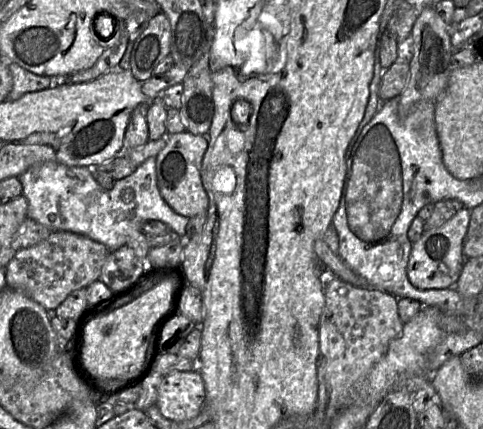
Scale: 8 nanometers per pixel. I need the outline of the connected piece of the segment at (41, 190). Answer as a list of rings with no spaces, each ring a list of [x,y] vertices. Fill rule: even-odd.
[[[156,157],[148,158],[131,175],[117,180],[110,190],[104,190],[97,183],[92,168],[67,166],[52,161],[34,165],[19,175],[18,178],[22,184],[22,195],[28,201],[28,218],[53,231],[71,231],[82,234],[105,245],[109,250],[117,250],[127,244],[132,234],[141,231],[144,222],[159,220],[168,225],[171,231],[185,240],[186,227],[190,218],[176,213],[163,199],[157,185]],[[128,189],[132,190],[133,199],[126,202],[122,199],[122,195]]]

